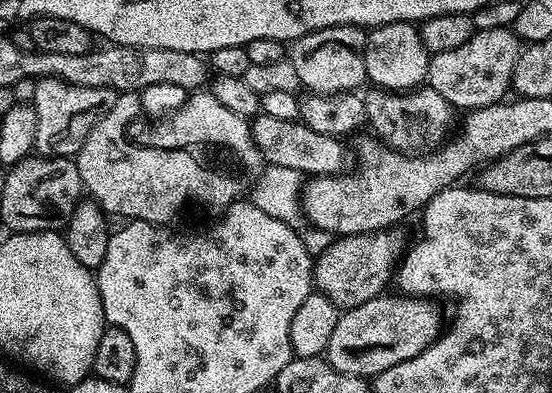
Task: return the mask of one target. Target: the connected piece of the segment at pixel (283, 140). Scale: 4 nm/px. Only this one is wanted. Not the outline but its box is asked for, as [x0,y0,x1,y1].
[250,113,349,177]

